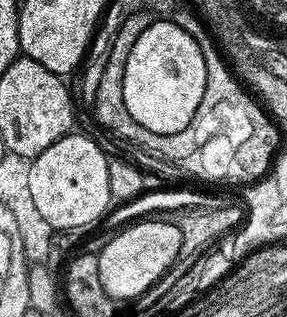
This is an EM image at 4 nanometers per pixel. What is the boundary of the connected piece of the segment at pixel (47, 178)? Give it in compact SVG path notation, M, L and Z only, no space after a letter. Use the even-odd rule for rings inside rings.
M69 132L59 138L46 152L31 159L29 174L30 193L42 220L52 226L53 231L81 227L95 227L108 214L110 176L106 176L109 155L92 138L84 134Z

